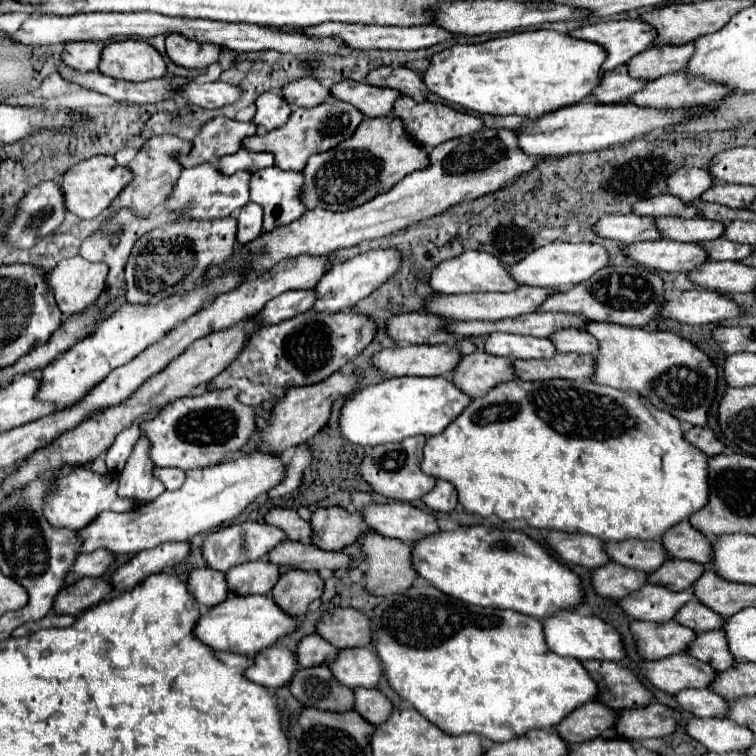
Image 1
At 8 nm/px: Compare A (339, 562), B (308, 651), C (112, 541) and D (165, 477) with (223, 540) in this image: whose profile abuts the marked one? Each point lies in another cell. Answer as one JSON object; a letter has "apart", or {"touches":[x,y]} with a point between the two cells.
{"A":{"touches":[274,546]},"B":"apart","C":{"touches":[222,525]},"D":"apart"}

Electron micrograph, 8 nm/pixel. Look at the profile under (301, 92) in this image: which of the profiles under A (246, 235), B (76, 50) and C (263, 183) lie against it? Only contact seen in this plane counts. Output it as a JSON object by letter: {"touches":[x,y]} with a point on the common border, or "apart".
{"A":"apart","B":"apart","C":"apart"}

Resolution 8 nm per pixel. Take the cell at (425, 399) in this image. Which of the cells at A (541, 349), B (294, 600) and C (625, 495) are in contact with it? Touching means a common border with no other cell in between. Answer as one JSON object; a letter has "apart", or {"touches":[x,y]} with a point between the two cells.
{"A":"apart","B":"apart","C":{"touches":[451,421]}}

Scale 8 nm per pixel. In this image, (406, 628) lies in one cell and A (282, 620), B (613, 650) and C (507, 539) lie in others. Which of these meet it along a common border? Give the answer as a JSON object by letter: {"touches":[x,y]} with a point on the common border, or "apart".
{"A":"apart","B":{"touches":[552,650]},"C":{"touches":[479,605]}}

